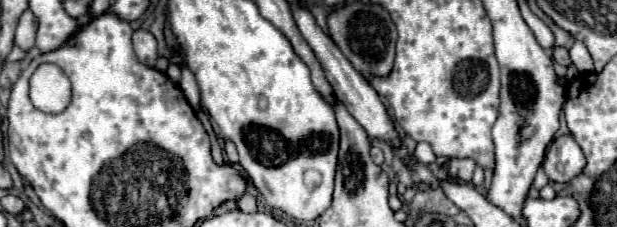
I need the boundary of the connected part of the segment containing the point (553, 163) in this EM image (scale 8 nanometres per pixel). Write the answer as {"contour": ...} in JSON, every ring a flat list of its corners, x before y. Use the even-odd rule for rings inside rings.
{"contour":[[567,134,567,136,557,136,551,142,545,154,543,168,549,180,559,184,569,184,573,178,577,178,583,172,585,164,587,160,581,146,575,142,571,134]]}

